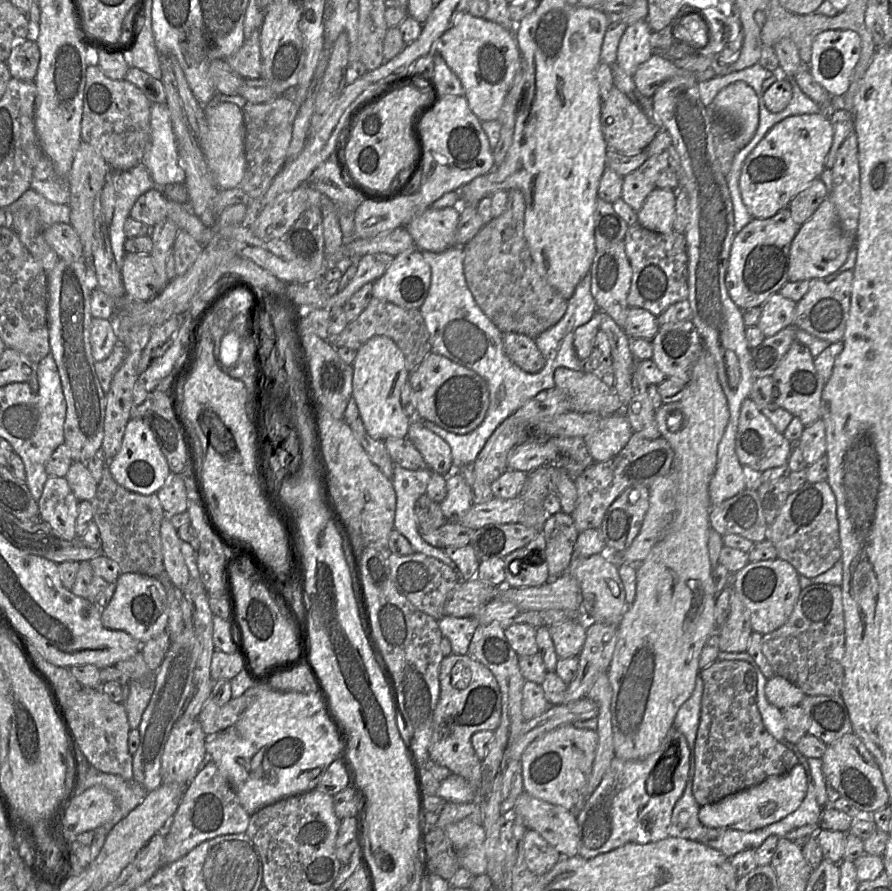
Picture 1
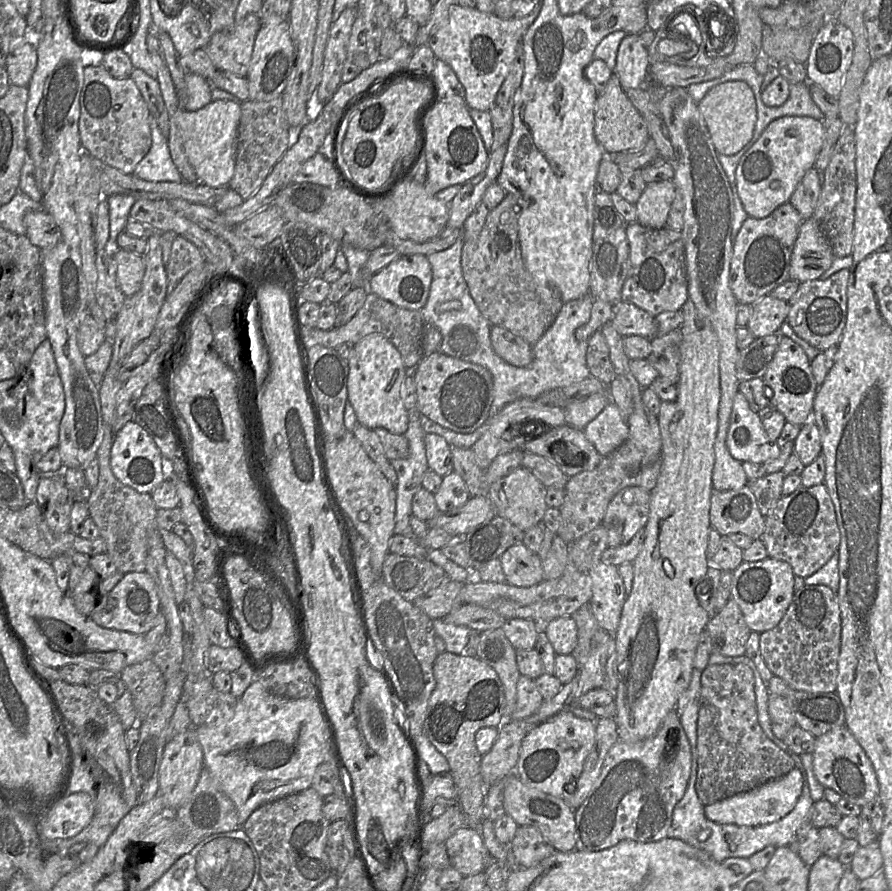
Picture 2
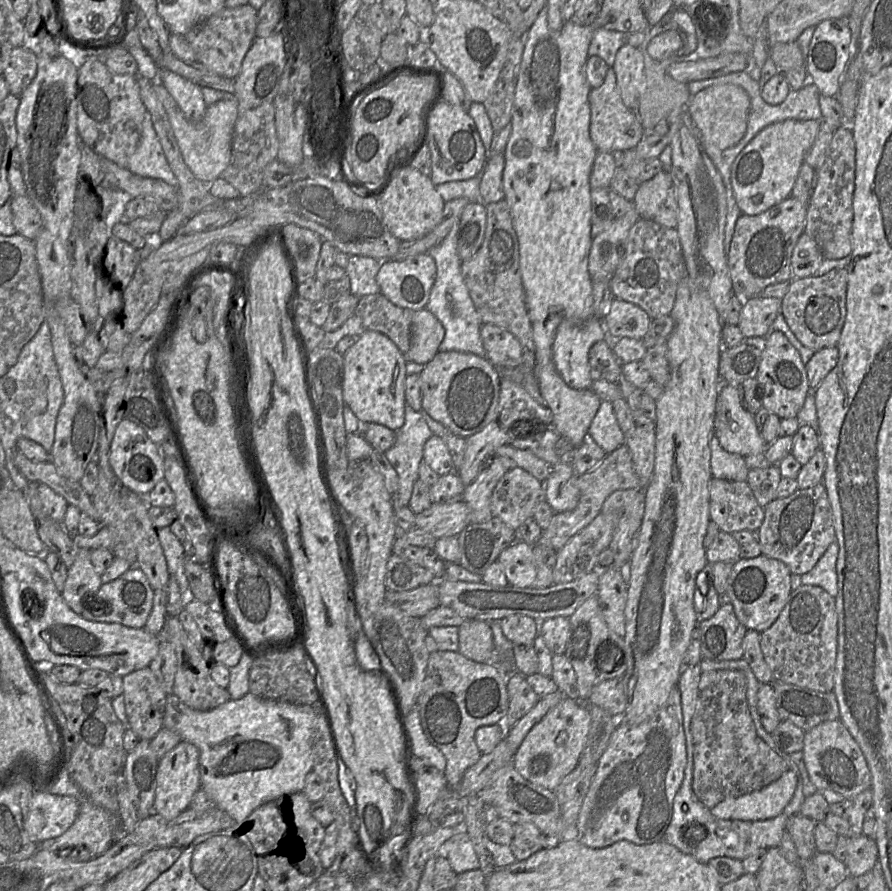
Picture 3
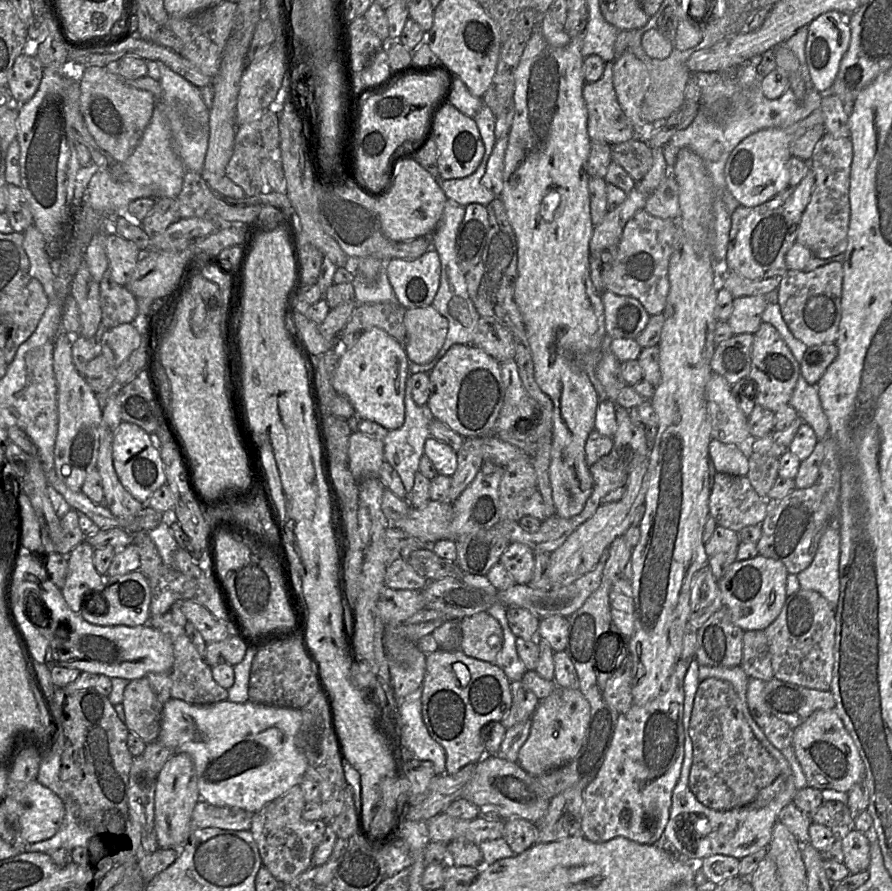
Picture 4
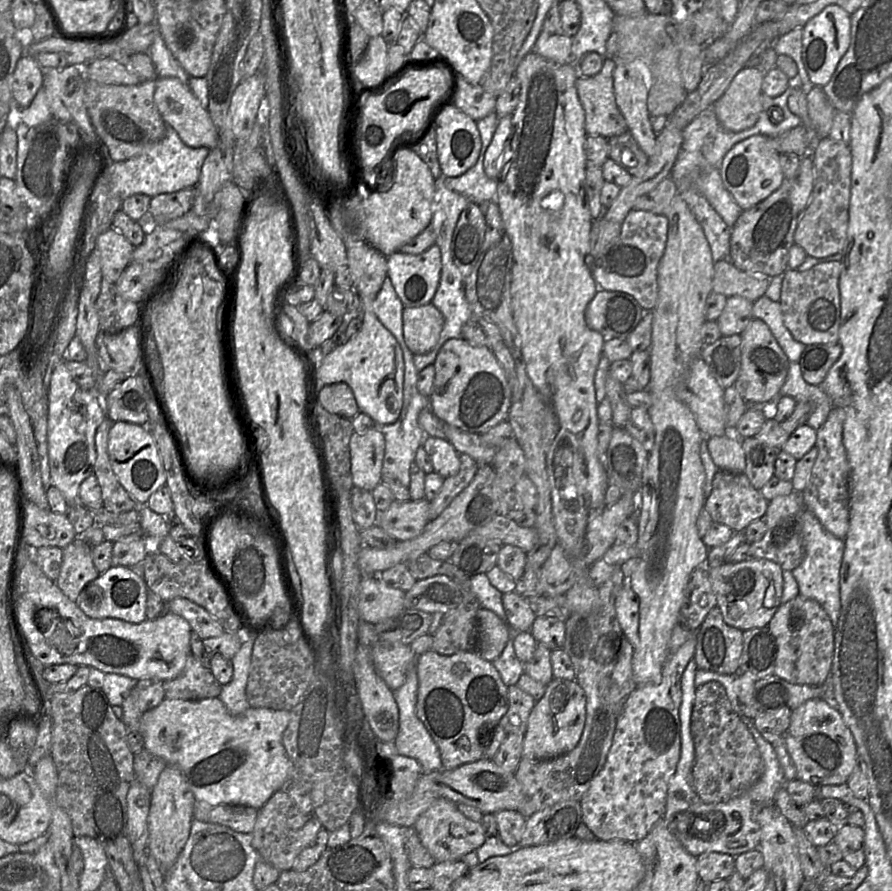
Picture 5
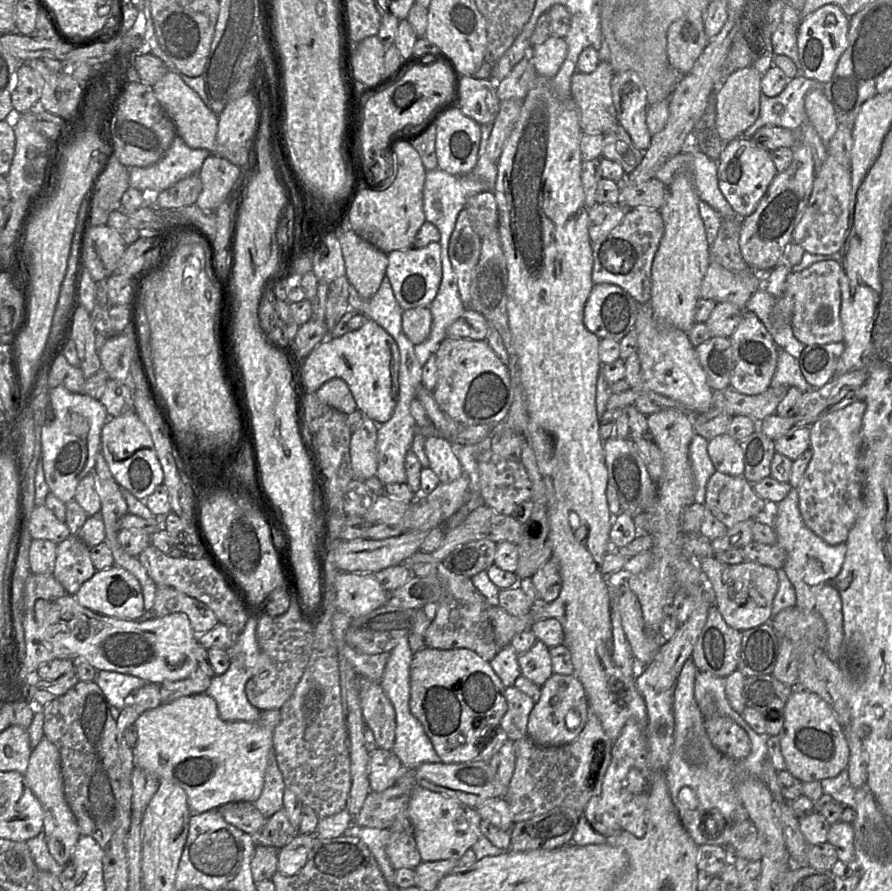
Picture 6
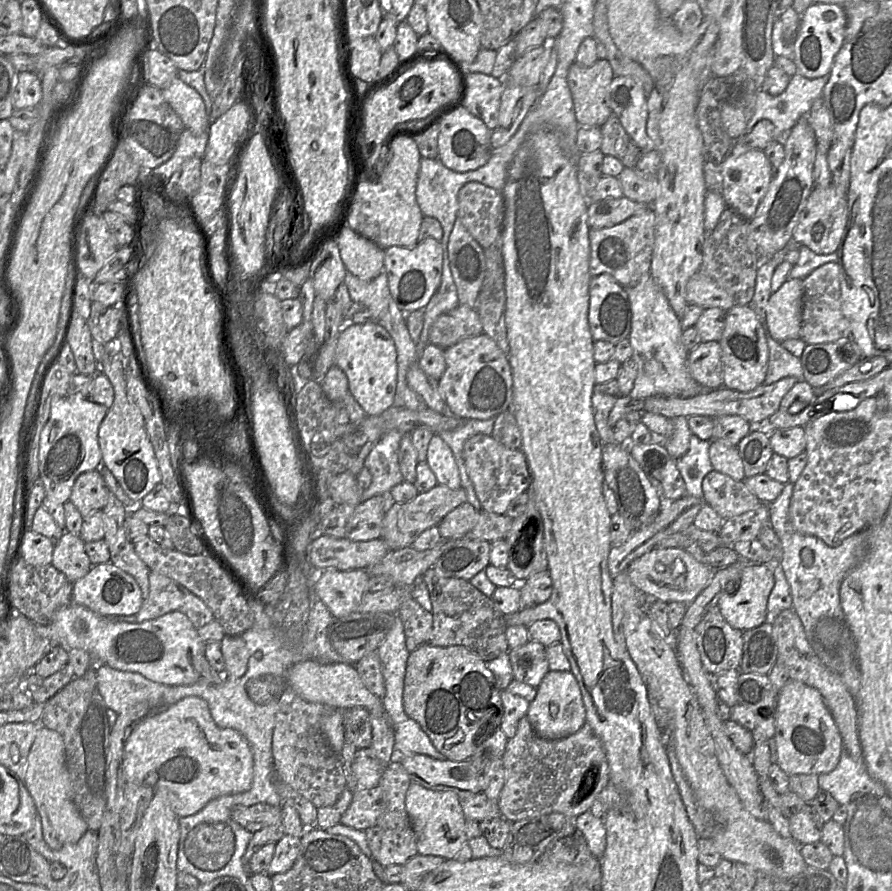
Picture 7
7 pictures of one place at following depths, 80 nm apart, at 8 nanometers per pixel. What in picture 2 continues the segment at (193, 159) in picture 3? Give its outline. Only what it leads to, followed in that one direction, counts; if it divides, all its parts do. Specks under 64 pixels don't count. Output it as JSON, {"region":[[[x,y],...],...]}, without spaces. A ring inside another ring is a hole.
{"region":[[[233,100],[212,101],[194,112],[180,106],[169,116],[169,126],[170,120],[176,125],[183,149],[195,170],[199,183],[210,187],[228,187],[234,175],[240,117],[240,104]]]}

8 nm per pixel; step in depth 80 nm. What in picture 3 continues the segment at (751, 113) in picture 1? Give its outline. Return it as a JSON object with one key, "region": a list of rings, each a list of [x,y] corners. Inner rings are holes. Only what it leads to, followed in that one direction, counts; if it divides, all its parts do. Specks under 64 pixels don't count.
{"region":[[[724,84],[705,88],[691,96],[686,109],[701,135],[701,142],[707,140],[725,150],[736,145],[745,135],[750,106],[750,98],[742,87]]]}

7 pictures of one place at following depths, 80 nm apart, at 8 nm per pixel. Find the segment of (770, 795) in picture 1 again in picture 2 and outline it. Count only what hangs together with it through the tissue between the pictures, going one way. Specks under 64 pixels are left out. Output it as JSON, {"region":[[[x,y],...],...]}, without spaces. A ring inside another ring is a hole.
{"region":[[[794,767],[786,775],[769,781],[753,790],[736,794],[704,807],[705,816],[718,824],[761,826],[780,820],[795,807],[803,787],[800,770]]]}

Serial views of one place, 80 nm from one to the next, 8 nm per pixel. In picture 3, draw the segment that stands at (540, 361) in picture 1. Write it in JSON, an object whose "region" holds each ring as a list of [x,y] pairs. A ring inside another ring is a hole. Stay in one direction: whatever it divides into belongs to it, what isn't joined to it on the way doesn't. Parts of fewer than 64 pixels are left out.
{"region":[[[483,323],[480,337],[486,358],[496,368],[515,368],[521,364],[521,344],[509,331],[494,324]]]}

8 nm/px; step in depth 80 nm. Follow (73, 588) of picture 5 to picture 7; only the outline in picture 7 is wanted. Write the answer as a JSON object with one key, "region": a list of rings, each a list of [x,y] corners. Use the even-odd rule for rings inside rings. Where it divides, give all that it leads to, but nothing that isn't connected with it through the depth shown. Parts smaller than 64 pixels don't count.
{"region":[[[65,531],[53,550],[51,564],[72,583],[84,577],[92,567],[84,545],[79,535]]]}

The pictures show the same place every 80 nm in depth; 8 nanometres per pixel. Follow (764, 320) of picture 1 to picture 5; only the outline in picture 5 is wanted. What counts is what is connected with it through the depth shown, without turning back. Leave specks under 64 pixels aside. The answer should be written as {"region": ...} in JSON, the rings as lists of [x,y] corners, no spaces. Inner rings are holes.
{"region":[[[728,297],[721,315],[716,320],[721,334],[740,335],[754,318],[752,307],[753,302],[743,297]]]}

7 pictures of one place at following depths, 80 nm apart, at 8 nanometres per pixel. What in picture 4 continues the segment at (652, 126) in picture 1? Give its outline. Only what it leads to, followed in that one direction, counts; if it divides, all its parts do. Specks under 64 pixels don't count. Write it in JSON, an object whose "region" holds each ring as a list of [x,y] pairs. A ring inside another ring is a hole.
{"region":[[[606,62],[602,77],[592,83],[585,83],[583,98],[588,111],[587,133],[592,142],[614,145],[629,141],[636,137],[633,124],[621,109],[613,87],[614,62]]]}

